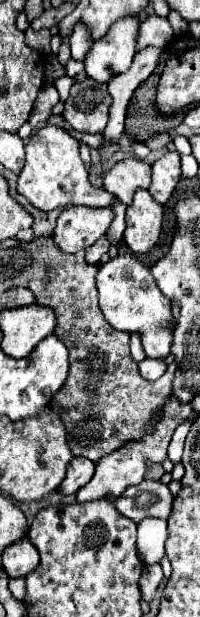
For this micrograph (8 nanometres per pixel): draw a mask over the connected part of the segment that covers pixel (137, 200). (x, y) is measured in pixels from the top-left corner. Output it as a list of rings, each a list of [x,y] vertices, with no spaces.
[[[144,189],[134,193],[134,201],[126,209],[126,231],[124,243],[134,253],[150,253],[162,233],[164,223],[164,207],[152,199],[152,195]]]

